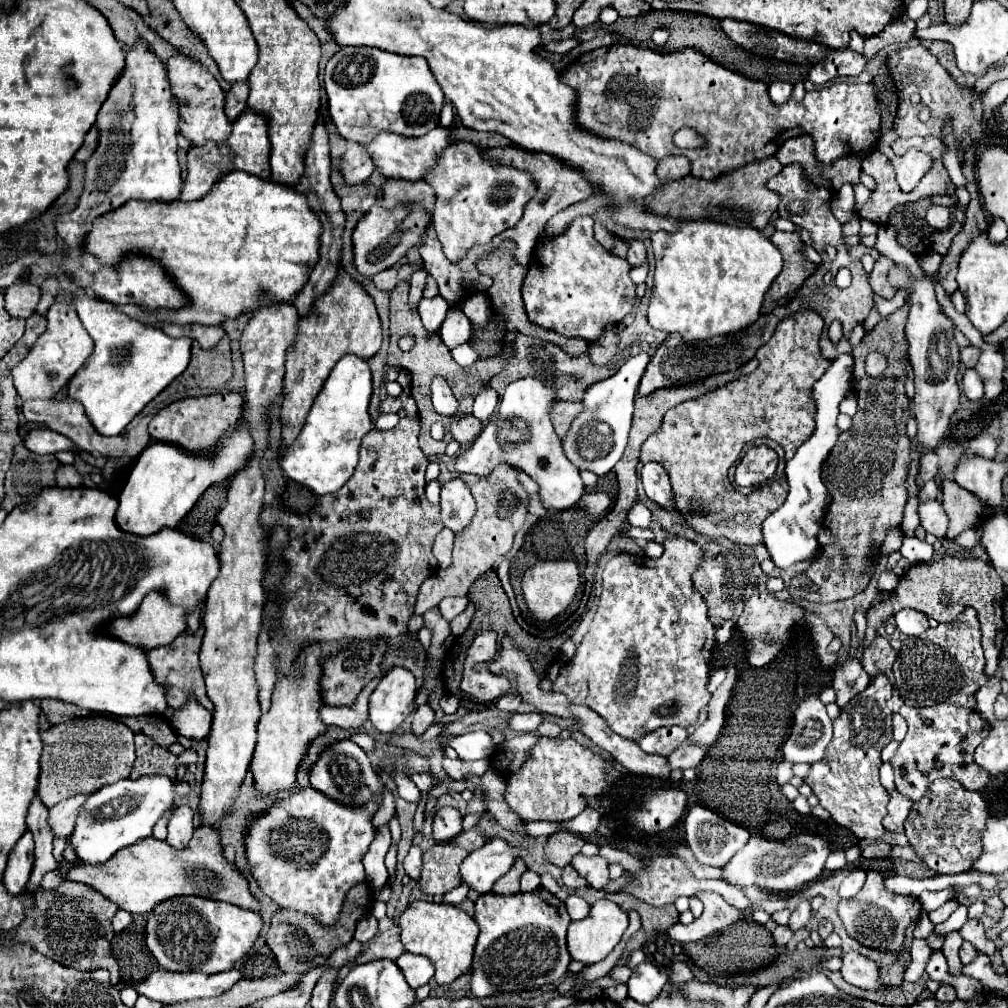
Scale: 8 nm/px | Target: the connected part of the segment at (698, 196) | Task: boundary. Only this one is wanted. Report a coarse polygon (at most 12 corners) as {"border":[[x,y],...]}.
{"border":[[774,157],[720,179],[666,183],[644,211],[706,217],[720,203],[750,213],[764,229],[780,205],[766,181],[784,165]]}

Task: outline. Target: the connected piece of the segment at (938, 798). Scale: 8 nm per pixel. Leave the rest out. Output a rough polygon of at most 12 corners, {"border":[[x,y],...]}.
{"border":[[936,779],[906,837],[940,875],[972,869],[988,821],[982,793]]}

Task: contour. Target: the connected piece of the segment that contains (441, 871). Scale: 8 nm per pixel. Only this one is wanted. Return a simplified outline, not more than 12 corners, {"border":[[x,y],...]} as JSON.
{"border":[[436,843],[424,851],[420,887],[448,893],[462,885],[462,847]]}

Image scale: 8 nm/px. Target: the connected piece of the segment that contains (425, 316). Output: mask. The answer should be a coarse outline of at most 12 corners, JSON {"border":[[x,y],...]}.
{"border":[[422,299],[418,315],[428,333],[438,333],[448,303]]}

